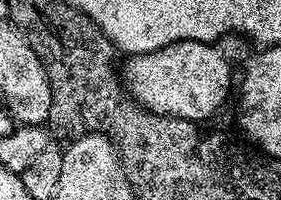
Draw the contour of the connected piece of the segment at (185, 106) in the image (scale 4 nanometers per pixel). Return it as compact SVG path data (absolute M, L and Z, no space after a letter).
M182 40L155 52L140 52L128 60L127 65L122 65L121 76L131 98L162 116L203 122L218 110L231 84L231 64L215 44Z

